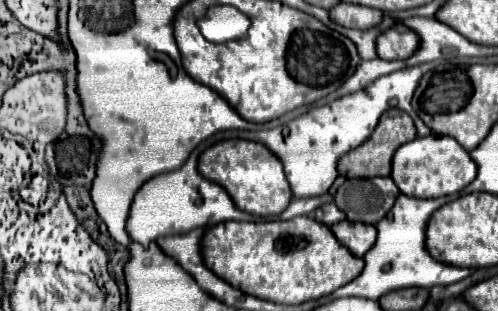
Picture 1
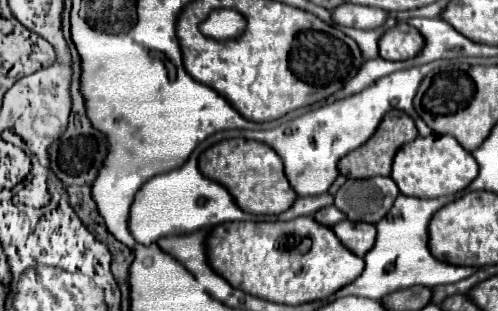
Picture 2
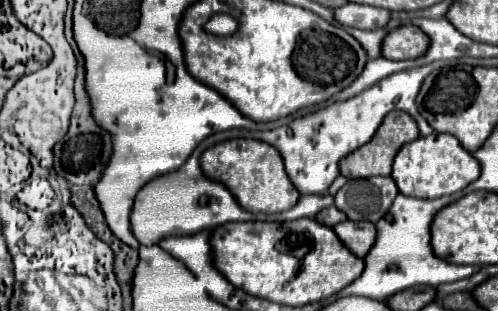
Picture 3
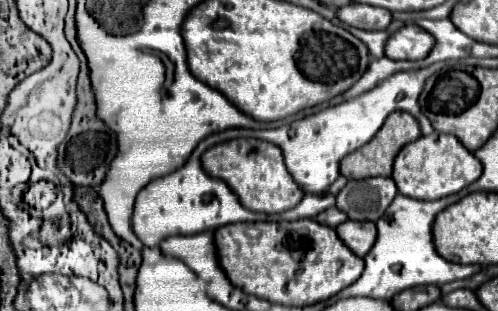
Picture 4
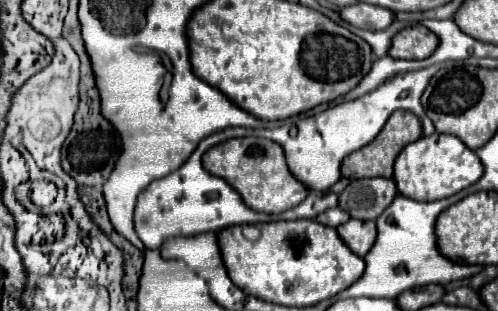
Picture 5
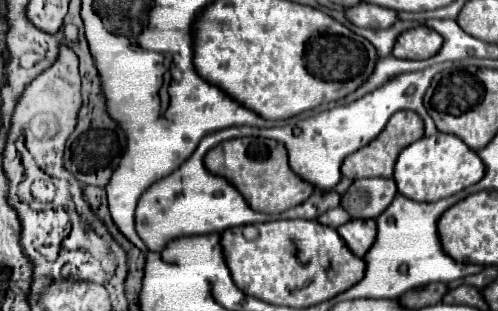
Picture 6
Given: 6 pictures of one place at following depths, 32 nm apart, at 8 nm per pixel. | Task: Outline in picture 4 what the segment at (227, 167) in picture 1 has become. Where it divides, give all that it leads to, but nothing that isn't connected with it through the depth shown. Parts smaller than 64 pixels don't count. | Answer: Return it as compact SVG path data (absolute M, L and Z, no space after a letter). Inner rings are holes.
M234 138L216 144L202 154L202 168L212 178L224 180L232 188L232 192L238 194L244 208L252 212L266 212L266 214L284 212L288 208L294 208L306 194L286 170L282 150L268 140Z

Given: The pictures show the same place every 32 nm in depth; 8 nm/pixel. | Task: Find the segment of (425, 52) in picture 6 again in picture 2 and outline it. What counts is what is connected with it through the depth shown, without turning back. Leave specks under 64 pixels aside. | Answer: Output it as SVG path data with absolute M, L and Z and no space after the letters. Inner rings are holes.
M398 24L380 38L380 56L386 60L408 60L422 52L426 40L410 24Z

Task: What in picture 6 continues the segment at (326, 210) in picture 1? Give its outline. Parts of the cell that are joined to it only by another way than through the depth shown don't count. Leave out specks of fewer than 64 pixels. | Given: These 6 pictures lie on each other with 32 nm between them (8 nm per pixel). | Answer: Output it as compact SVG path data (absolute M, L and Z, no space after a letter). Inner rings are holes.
M332 208L332 210L328 210L328 212L324 212L320 218L318 218L318 222L320 224L326 224L326 226L330 226L330 228L338 228L338 226L342 226L342 224L346 224L350 220L350 216L348 216L348 212L344 212L344 208Z

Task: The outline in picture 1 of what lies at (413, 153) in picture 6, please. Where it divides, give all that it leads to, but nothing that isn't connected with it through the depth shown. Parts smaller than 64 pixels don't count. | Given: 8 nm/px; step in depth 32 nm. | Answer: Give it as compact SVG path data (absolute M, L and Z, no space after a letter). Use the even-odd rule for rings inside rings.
M418 136L412 142L402 144L402 148L396 150L392 160L392 180L396 182L402 194L416 198L438 198L454 194L466 188L476 178L476 172L476 162L452 136Z

